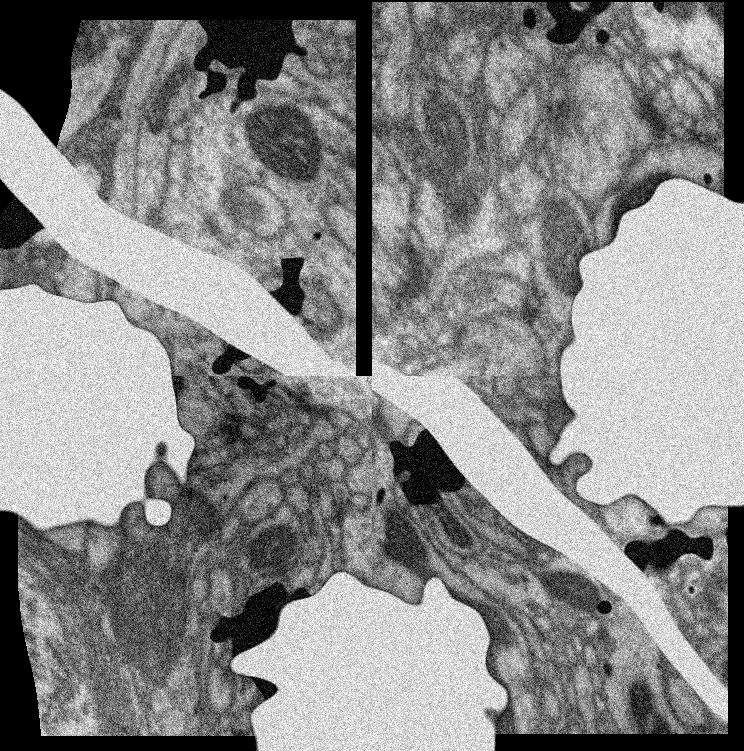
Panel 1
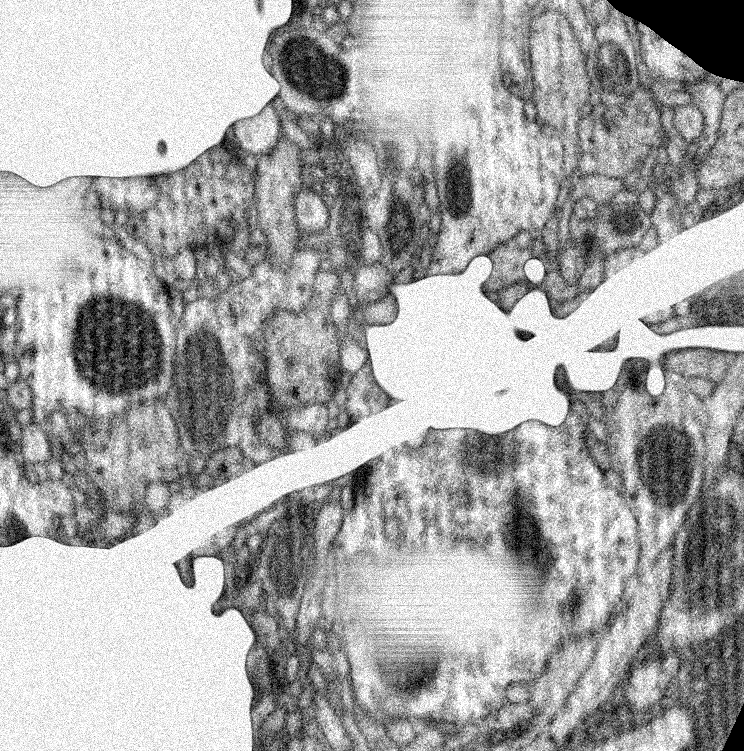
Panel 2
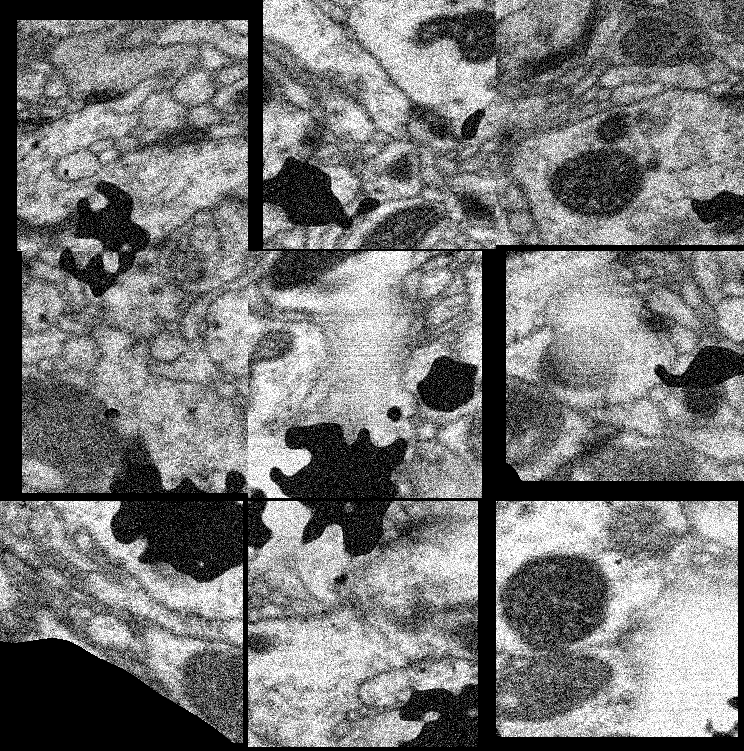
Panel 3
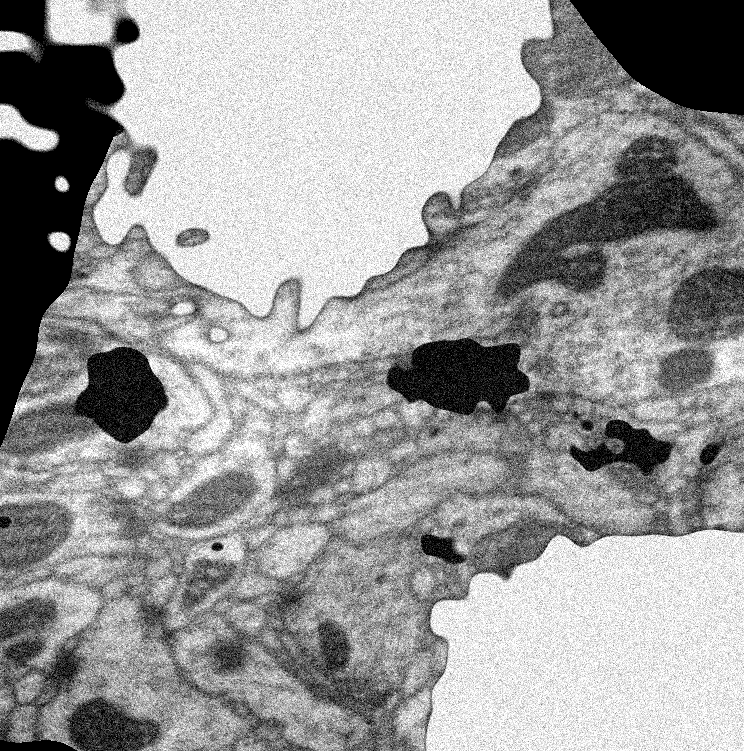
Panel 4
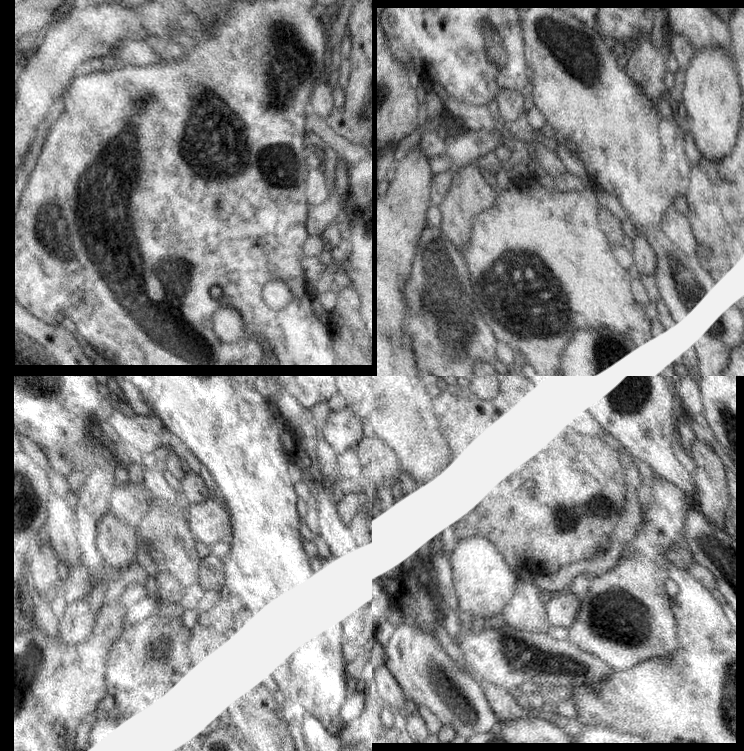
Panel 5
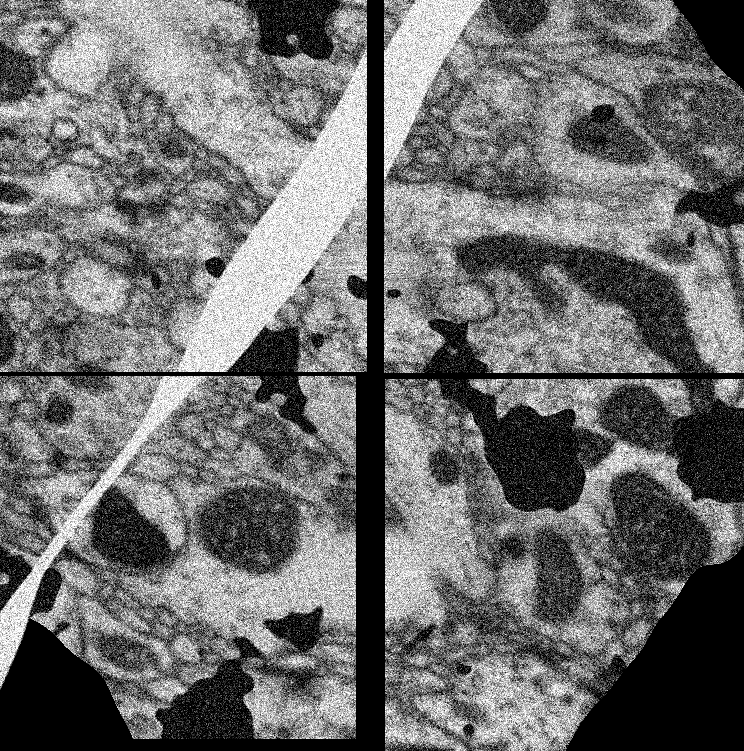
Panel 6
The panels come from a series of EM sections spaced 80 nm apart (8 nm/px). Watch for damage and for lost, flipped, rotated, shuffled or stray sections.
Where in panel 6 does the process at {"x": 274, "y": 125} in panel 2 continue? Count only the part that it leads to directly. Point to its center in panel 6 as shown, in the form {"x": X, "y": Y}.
{"x": 88, "y": 286}

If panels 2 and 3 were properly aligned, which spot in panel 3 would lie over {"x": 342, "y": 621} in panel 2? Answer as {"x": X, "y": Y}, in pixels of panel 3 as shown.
{"x": 608, "y": 113}

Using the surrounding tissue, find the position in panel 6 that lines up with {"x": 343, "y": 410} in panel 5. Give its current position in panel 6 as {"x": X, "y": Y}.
{"x": 325, "y": 322}

